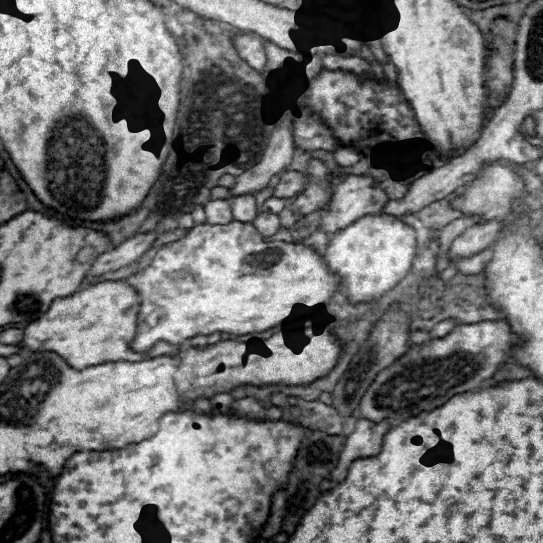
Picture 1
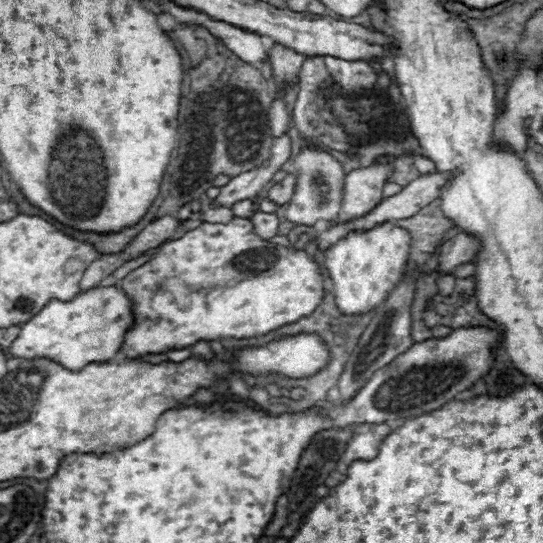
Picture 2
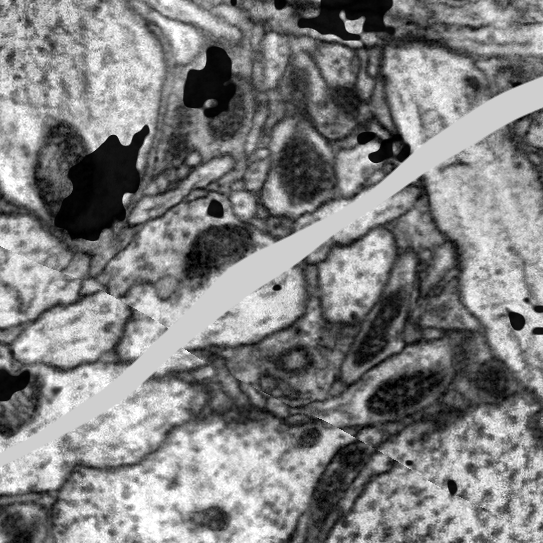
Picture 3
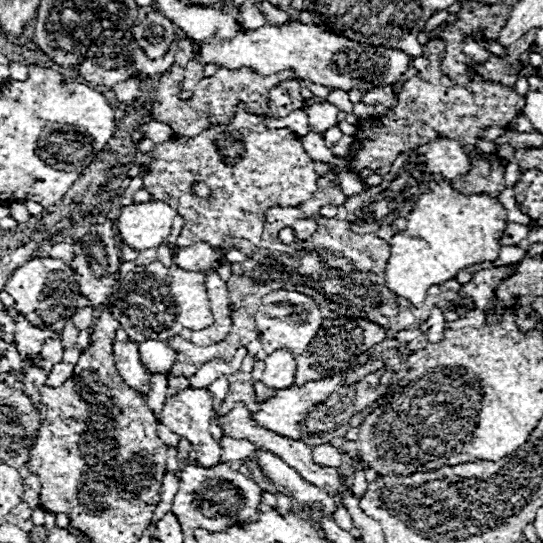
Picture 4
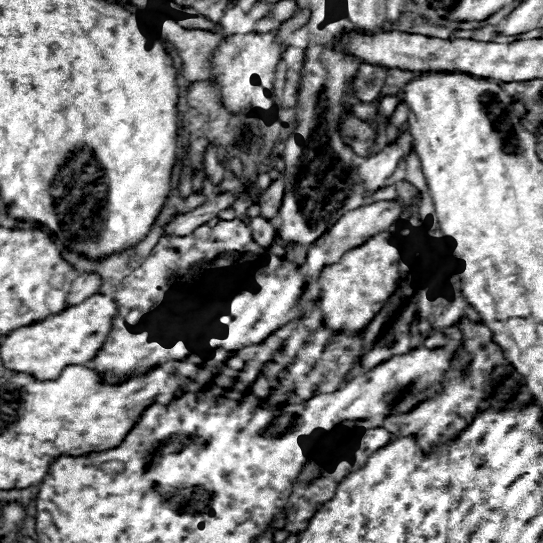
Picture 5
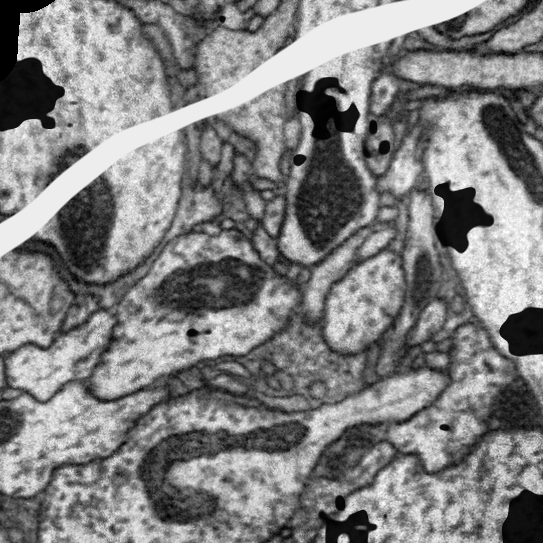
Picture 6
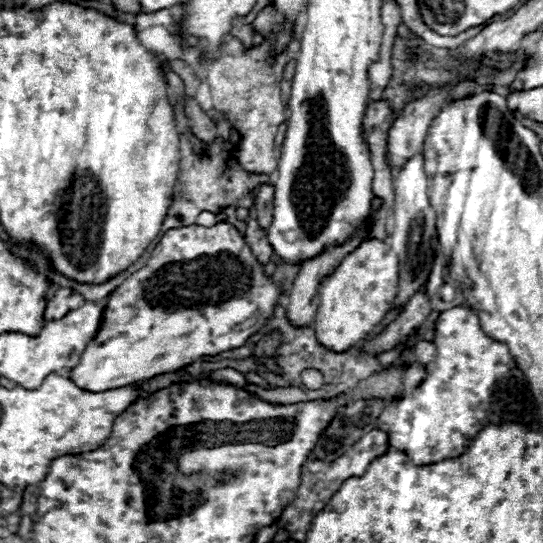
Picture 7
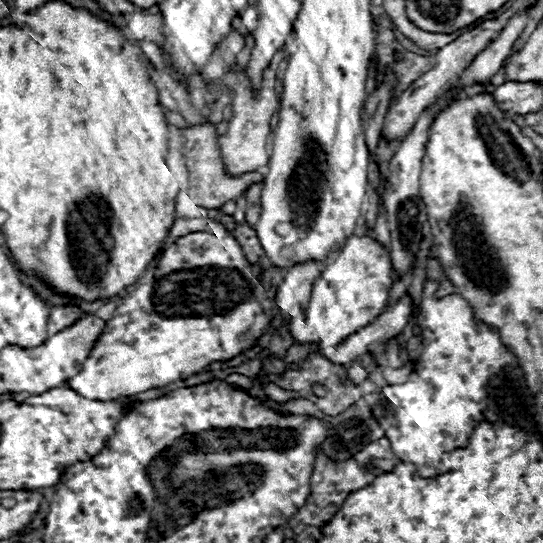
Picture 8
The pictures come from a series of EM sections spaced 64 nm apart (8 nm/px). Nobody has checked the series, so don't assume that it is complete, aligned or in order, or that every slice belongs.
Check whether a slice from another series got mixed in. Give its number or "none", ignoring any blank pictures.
4

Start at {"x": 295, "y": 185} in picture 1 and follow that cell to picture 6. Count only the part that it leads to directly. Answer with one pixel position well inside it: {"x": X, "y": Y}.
{"x": 276, "y": 209}

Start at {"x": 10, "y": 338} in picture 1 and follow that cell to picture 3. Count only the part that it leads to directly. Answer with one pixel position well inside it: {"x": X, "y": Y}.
{"x": 4, "y": 337}

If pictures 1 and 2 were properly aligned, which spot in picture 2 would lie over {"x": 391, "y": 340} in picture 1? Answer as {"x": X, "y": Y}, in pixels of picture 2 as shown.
{"x": 391, "y": 340}

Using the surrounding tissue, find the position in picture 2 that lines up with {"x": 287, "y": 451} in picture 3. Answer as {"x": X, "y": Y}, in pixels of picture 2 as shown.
{"x": 268, "y": 434}

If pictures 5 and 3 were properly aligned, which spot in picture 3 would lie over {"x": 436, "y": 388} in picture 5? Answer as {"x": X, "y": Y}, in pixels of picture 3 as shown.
{"x": 428, "y": 388}

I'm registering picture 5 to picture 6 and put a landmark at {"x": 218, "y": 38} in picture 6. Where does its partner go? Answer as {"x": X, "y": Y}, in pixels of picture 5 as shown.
{"x": 221, "y": 44}

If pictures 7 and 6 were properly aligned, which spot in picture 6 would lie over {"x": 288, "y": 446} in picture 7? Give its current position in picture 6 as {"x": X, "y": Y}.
{"x": 293, "y": 456}

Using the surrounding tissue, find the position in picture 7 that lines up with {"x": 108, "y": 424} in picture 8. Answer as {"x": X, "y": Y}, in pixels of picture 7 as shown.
{"x": 100, "y": 416}

